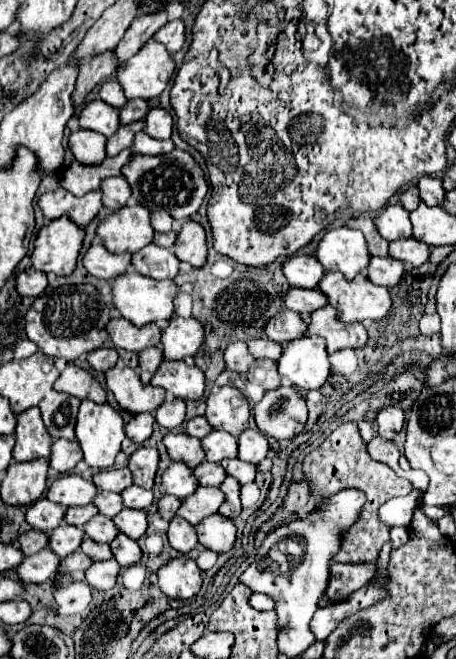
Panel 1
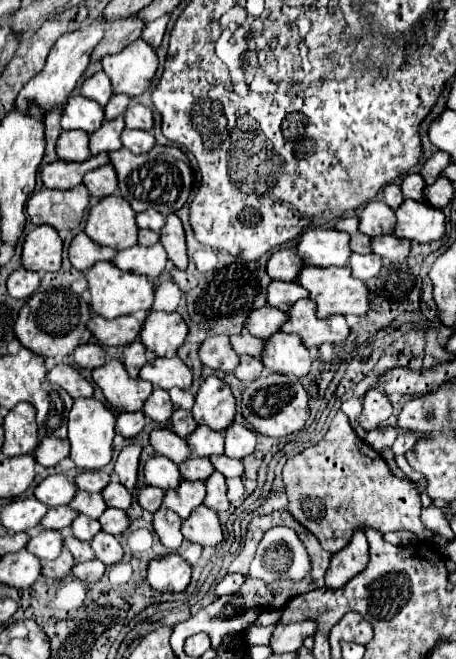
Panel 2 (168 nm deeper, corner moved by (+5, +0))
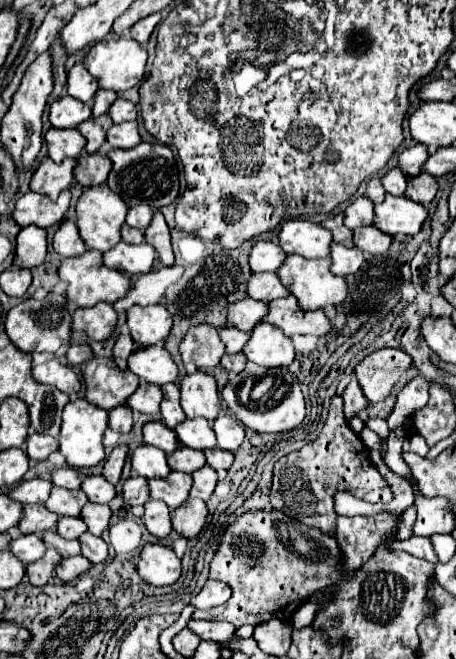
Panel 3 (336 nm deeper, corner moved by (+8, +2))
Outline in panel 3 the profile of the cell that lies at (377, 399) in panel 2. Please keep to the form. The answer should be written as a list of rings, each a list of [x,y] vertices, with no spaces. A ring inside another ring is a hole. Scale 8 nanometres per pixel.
[[[356,378],[346,386],[342,398],[344,398],[344,414],[346,414],[346,418],[354,418],[356,414],[360,414],[368,406],[368,402],[366,402],[366,398],[362,394],[362,388],[360,388]]]

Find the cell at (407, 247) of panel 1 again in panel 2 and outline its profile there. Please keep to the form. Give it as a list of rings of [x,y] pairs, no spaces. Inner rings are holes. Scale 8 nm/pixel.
[[[385,234],[371,240],[373,254],[379,254],[381,258],[387,258],[389,262],[403,262],[411,254],[411,242]]]

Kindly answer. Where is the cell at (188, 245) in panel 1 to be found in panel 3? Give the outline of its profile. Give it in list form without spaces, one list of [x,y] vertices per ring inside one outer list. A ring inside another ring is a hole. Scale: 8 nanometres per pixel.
[[[160,210],[154,212],[152,222],[144,232],[144,242],[150,244],[156,250],[156,254],[158,254],[158,258],[164,266],[174,264],[174,252],[172,252],[172,244],[170,244],[170,230],[168,230],[166,220],[164,220]]]

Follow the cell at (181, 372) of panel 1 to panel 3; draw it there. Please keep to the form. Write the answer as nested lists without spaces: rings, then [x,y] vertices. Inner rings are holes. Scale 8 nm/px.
[[[162,344],[140,348],[128,356],[128,370],[134,372],[140,380],[150,384],[164,386],[168,382],[176,382],[178,366],[172,356],[164,350]]]

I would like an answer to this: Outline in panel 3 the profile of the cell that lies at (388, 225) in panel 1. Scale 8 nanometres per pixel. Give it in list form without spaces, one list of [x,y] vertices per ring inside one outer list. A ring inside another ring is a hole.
[[[366,196],[352,200],[344,210],[344,226],[350,230],[358,226],[370,226],[372,220],[374,220],[374,204]]]

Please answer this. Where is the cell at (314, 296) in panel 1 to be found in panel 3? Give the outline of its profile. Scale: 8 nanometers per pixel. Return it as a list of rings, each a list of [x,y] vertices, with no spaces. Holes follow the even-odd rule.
[[[260,272],[260,274],[252,274],[252,278],[248,280],[248,290],[246,294],[254,300],[260,302],[270,302],[276,298],[284,298],[290,292],[280,284],[280,280],[276,278],[276,274],[272,272]]]

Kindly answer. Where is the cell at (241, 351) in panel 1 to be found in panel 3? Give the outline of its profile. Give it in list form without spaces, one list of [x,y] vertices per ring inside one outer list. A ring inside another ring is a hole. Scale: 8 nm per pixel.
[[[208,324],[192,326],[180,340],[182,362],[194,362],[196,368],[218,366],[224,356],[224,344],[218,336],[218,330]]]

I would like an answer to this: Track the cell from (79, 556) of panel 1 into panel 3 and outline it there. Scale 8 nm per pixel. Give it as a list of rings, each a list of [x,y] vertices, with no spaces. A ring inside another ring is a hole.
[[[48,546],[44,558],[40,558],[40,560],[36,560],[36,562],[32,562],[32,564],[26,566],[26,574],[28,574],[30,584],[34,584],[34,586],[46,584],[48,578],[52,576],[52,572],[54,572],[54,566],[56,566],[60,560],[62,560],[62,556]]]

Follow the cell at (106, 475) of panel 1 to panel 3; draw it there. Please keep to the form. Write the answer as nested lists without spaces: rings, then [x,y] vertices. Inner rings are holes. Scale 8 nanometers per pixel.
[[[60,468],[60,470],[54,470],[50,474],[50,482],[54,486],[60,486],[60,488],[68,488],[68,490],[74,490],[74,488],[80,488],[82,480],[86,476],[74,468]]]

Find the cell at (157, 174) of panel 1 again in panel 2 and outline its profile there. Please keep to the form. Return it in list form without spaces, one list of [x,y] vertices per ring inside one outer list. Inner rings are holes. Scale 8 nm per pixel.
[[[155,144],[147,154],[133,154],[127,148],[111,152],[111,164],[119,178],[119,194],[131,204],[135,212],[155,208],[163,216],[169,216],[187,202],[193,188],[193,170],[187,156],[177,146]]]

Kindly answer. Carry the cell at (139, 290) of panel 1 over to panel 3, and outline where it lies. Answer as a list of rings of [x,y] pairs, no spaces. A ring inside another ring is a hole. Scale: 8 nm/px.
[[[86,250],[80,256],[64,258],[58,266],[58,274],[60,274],[60,280],[64,280],[68,284],[66,298],[80,308],[94,306],[96,302],[110,302],[112,304],[112,302],[124,298],[124,294],[130,288],[130,276],[120,274],[118,270],[106,268],[102,262],[102,252],[98,252],[98,250]]]

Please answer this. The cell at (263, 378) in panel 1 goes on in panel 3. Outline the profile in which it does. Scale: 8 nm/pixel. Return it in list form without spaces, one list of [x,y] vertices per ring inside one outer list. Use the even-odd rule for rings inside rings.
[[[224,354],[224,358],[220,360],[222,368],[228,372],[228,374],[240,374],[246,366],[246,356],[244,354]]]

